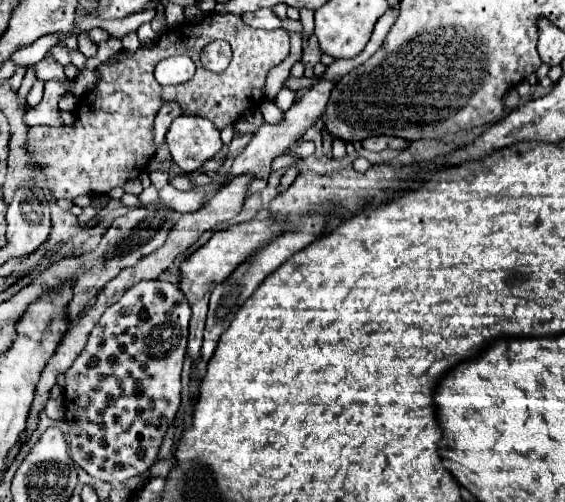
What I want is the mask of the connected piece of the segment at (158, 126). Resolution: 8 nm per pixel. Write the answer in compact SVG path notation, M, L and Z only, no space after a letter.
M167 102L167 104L163 104L163 106L159 108L157 118L155 118L155 144L157 144L157 146L165 142L165 134L167 134L167 130L169 130L171 122L173 122L177 116L181 116L181 114L183 114L183 110L179 110L179 106L177 106L175 102Z

